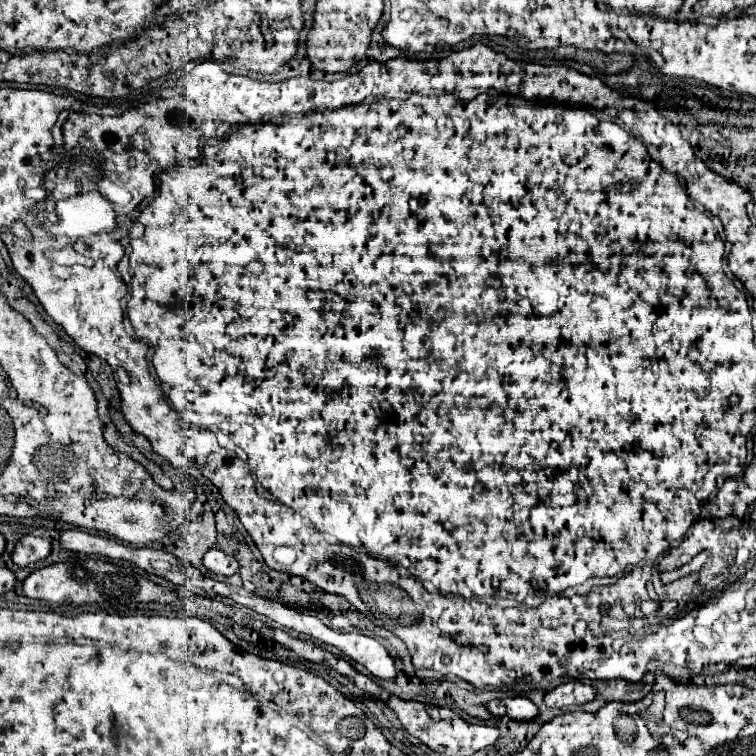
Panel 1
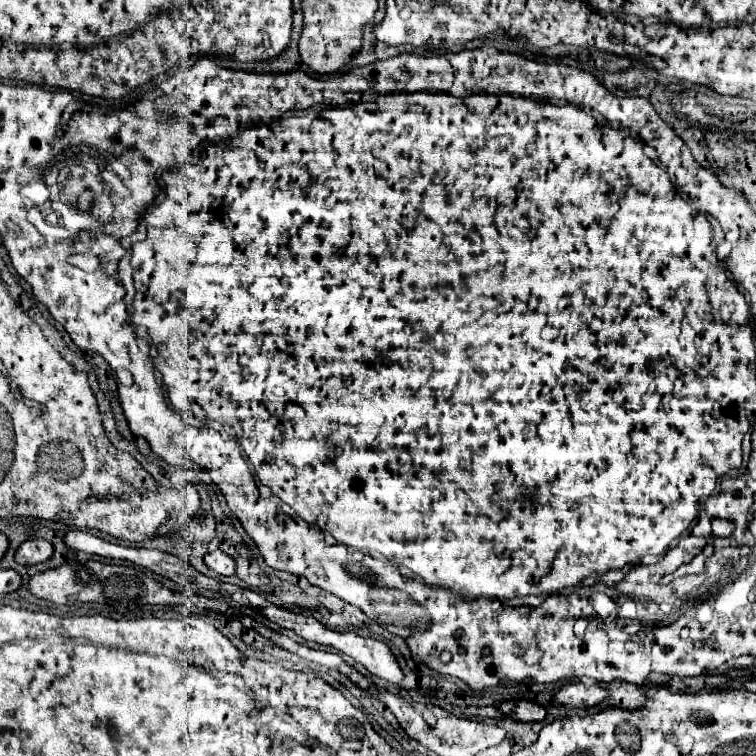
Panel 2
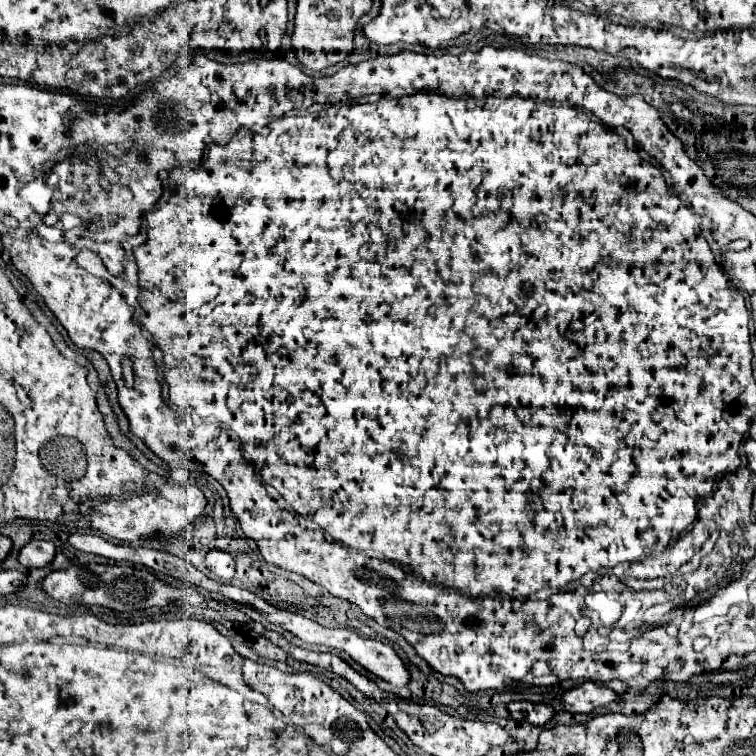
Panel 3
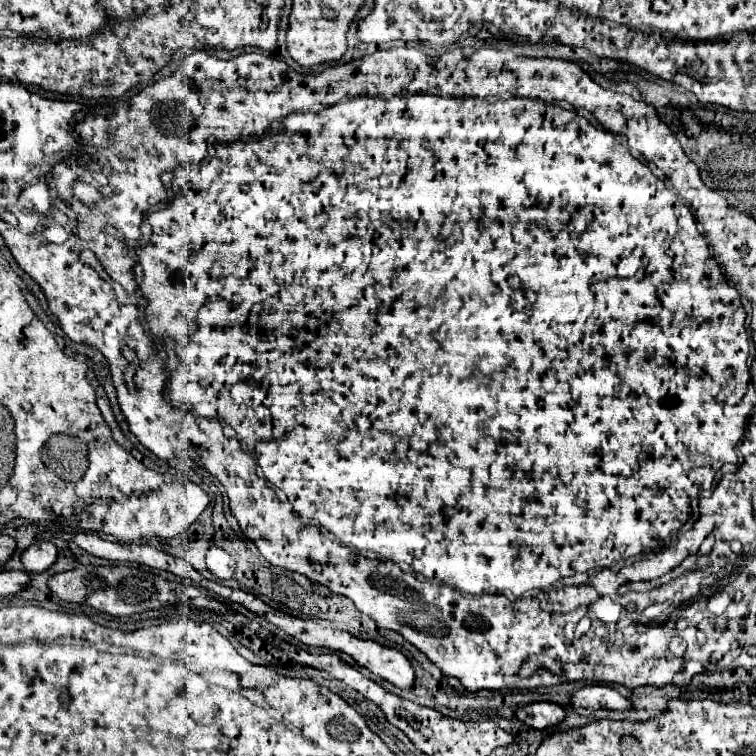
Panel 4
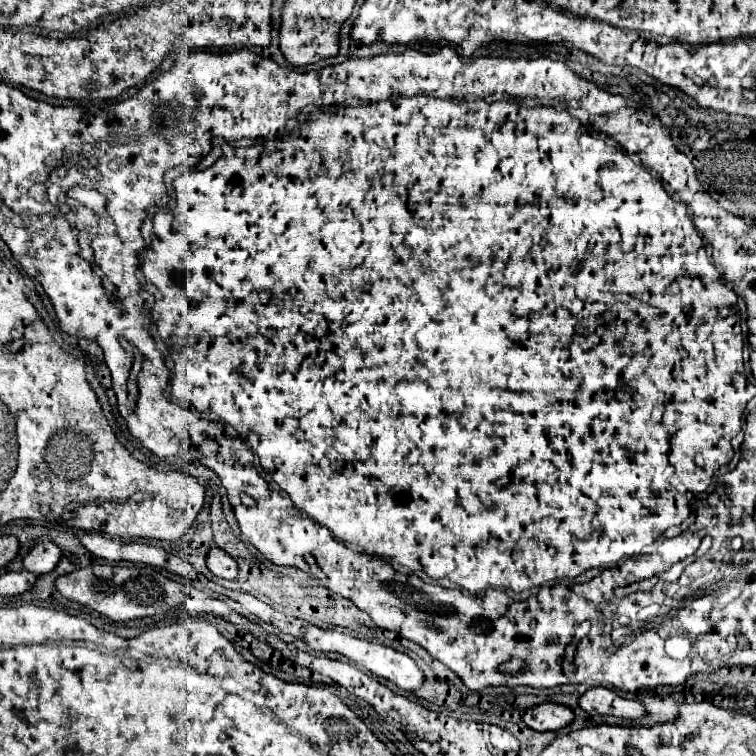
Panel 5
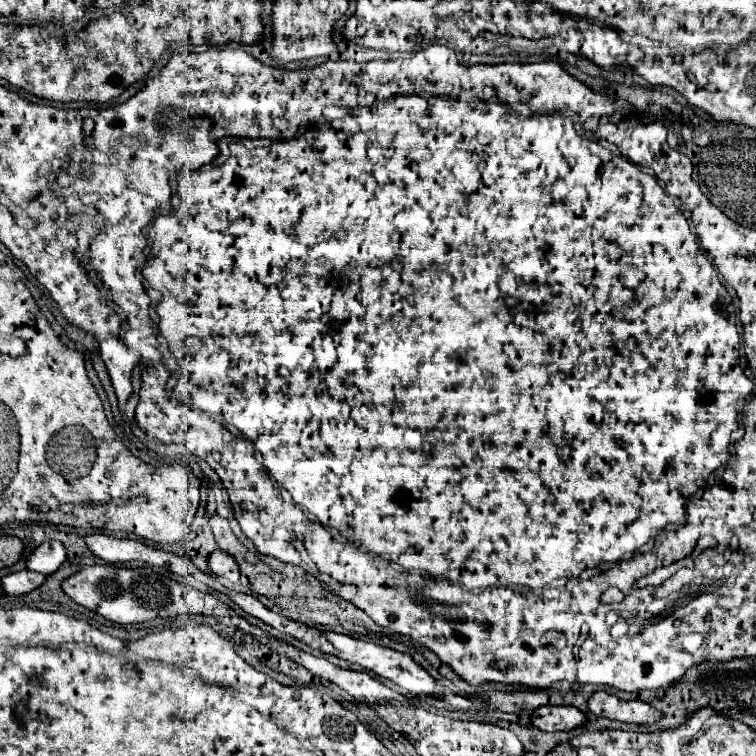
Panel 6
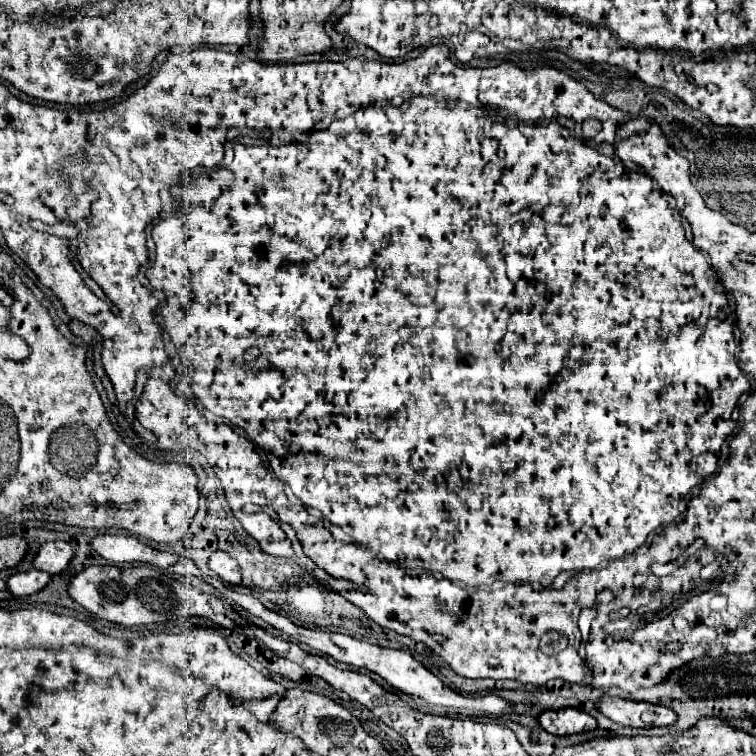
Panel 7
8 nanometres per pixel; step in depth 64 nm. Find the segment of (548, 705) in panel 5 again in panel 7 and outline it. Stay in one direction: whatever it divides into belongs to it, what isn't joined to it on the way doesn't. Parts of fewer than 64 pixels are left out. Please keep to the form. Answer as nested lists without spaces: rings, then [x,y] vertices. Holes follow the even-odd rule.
[[[572,706],[560,710],[542,710],[536,720],[546,732],[556,736],[568,736],[596,728],[596,720],[590,714]]]

